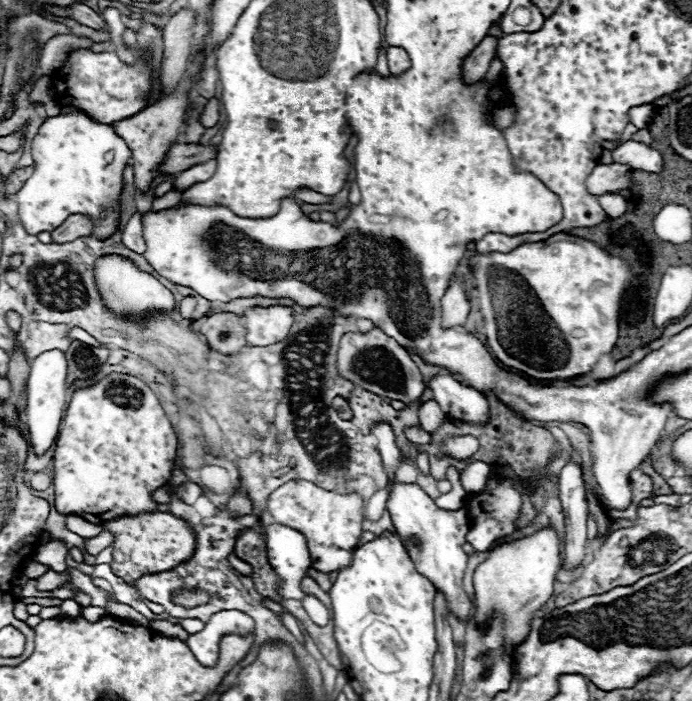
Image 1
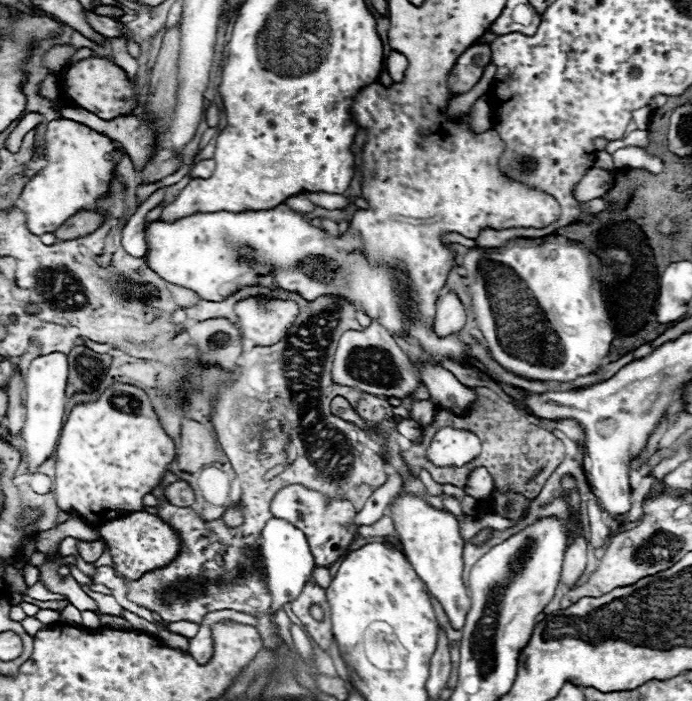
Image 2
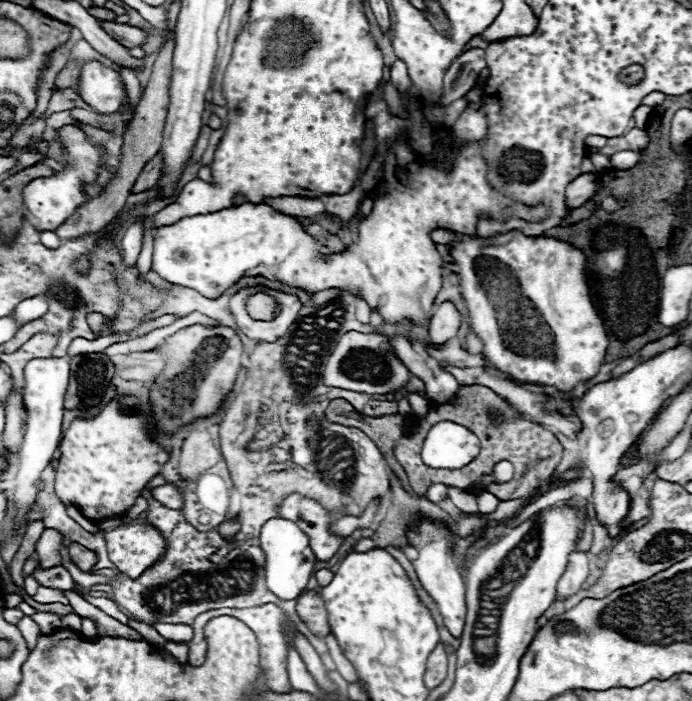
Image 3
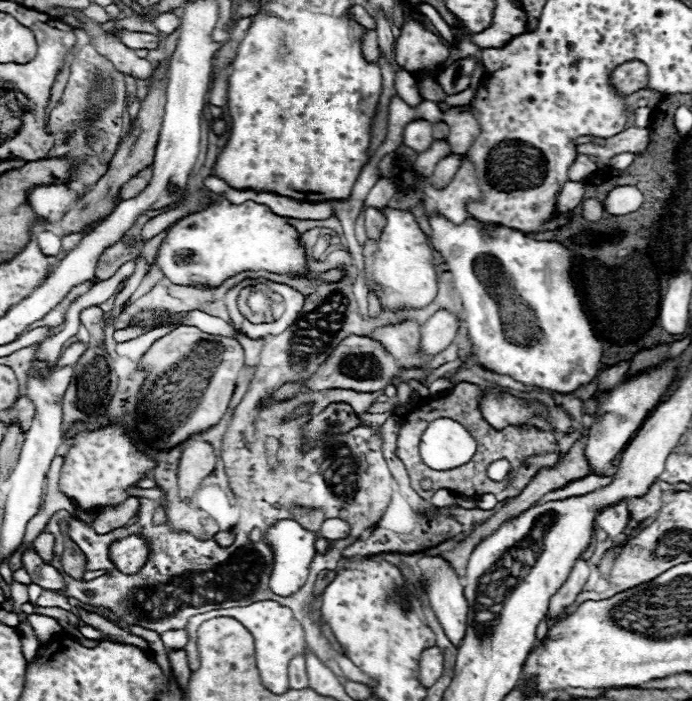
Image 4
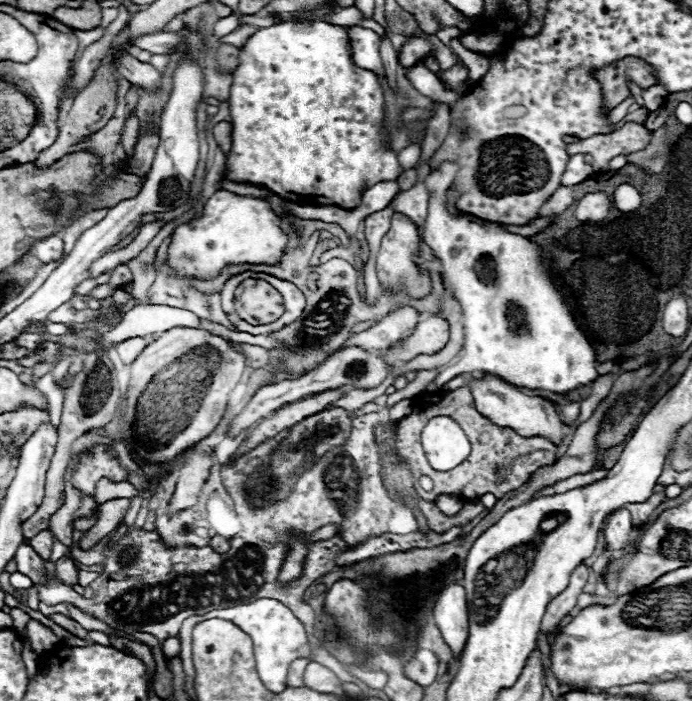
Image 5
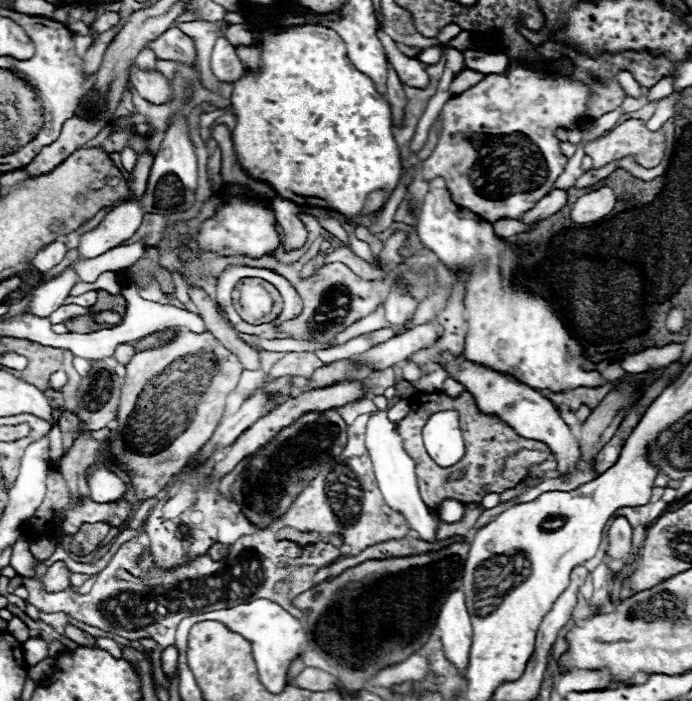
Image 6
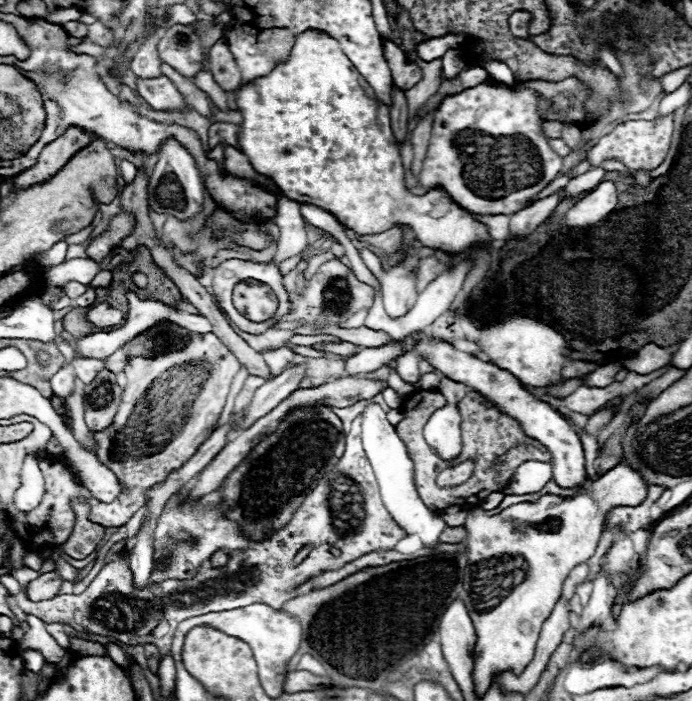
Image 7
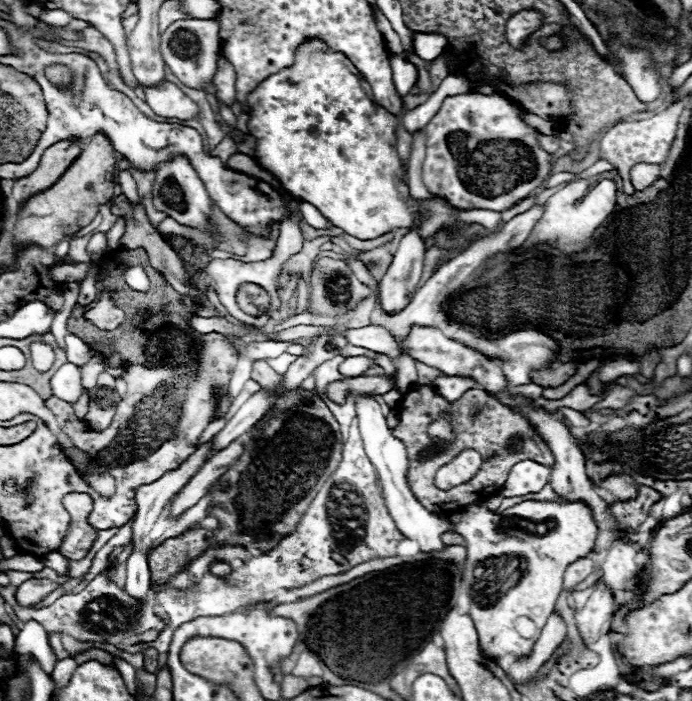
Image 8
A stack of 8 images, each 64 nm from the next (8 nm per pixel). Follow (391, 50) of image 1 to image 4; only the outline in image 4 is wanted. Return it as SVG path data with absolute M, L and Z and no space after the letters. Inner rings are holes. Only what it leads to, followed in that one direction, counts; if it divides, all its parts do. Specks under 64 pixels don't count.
M400 66L400 70L396 70L396 78L394 78L394 88L398 92L398 96L412 108L418 108L422 104L422 96L418 92L418 86L416 86L416 80L412 78L412 74L408 70L404 70Z

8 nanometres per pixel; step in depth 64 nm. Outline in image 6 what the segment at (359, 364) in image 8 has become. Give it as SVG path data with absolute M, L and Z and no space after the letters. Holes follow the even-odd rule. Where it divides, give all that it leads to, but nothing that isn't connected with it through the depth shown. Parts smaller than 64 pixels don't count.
M426 322L420 326L414 326L402 336L396 336L394 340L388 340L386 344L380 344L378 348L370 348L368 352L362 354L362 360L366 360L368 364L374 364L374 368L380 368L380 370L396 366L408 360L416 350L430 348L434 342L438 342L440 334L442 334L442 326L434 322Z

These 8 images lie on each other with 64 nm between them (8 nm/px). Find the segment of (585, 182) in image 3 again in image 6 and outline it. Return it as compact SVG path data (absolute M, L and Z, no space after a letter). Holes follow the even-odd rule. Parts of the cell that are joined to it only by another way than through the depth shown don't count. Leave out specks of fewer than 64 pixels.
M556 188L556 190L552 190L548 196L544 196L530 212L526 212L520 222L524 222L524 224L536 224L536 222L552 216L554 212L558 212L558 210L566 204L566 200L568 200L566 190Z

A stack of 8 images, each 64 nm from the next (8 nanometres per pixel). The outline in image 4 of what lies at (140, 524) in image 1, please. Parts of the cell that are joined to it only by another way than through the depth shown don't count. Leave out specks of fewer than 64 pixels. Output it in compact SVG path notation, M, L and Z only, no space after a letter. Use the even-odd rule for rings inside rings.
M130 534L110 544L110 560L124 574L136 574L146 564L148 554L148 542L140 534Z

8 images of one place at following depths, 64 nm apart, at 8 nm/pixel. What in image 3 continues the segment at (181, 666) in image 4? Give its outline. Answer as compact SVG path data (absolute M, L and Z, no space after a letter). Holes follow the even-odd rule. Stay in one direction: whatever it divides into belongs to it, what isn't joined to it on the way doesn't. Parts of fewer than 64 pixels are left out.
M166 640L166 650L168 650L180 664L186 664L186 662L188 662L188 646L186 646L184 642Z

